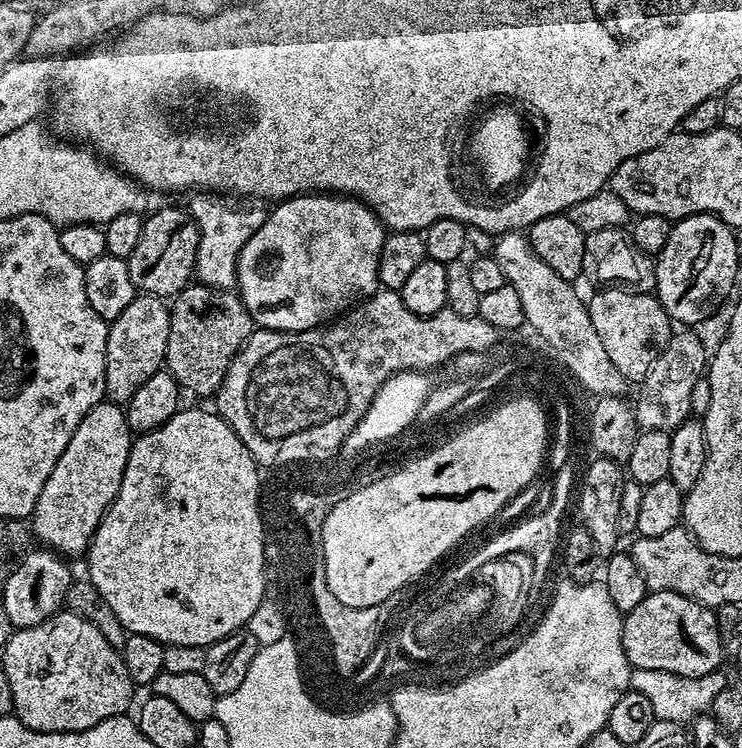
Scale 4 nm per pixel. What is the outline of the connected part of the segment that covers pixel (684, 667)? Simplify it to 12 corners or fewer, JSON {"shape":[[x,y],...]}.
{"shape":[[649,591],[623,617],[633,669],[706,675],[726,655],[716,615]]}

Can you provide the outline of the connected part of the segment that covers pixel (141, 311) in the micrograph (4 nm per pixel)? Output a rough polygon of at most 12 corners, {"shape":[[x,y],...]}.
{"shape":[[138,294],[106,338],[104,395],[127,405],[165,367],[171,317]]}

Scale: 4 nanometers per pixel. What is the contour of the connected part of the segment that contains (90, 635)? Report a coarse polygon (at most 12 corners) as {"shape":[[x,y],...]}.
{"shape":[[61,610],[2,649],[14,715],[85,732],[125,715],[119,651]]}

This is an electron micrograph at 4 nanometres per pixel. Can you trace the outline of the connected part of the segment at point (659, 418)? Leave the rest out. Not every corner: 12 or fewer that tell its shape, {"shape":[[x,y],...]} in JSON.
{"shape":[[693,331],[673,333],[639,385],[634,415],[671,432],[708,364]]}

